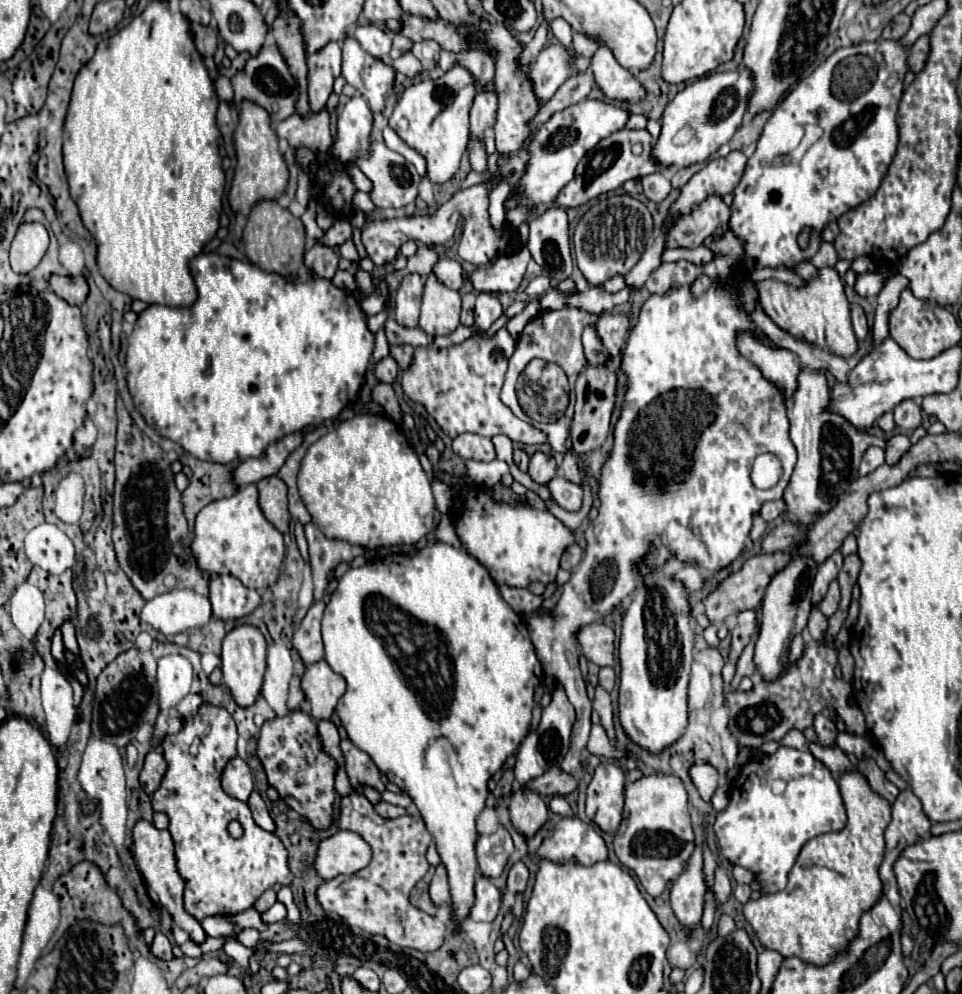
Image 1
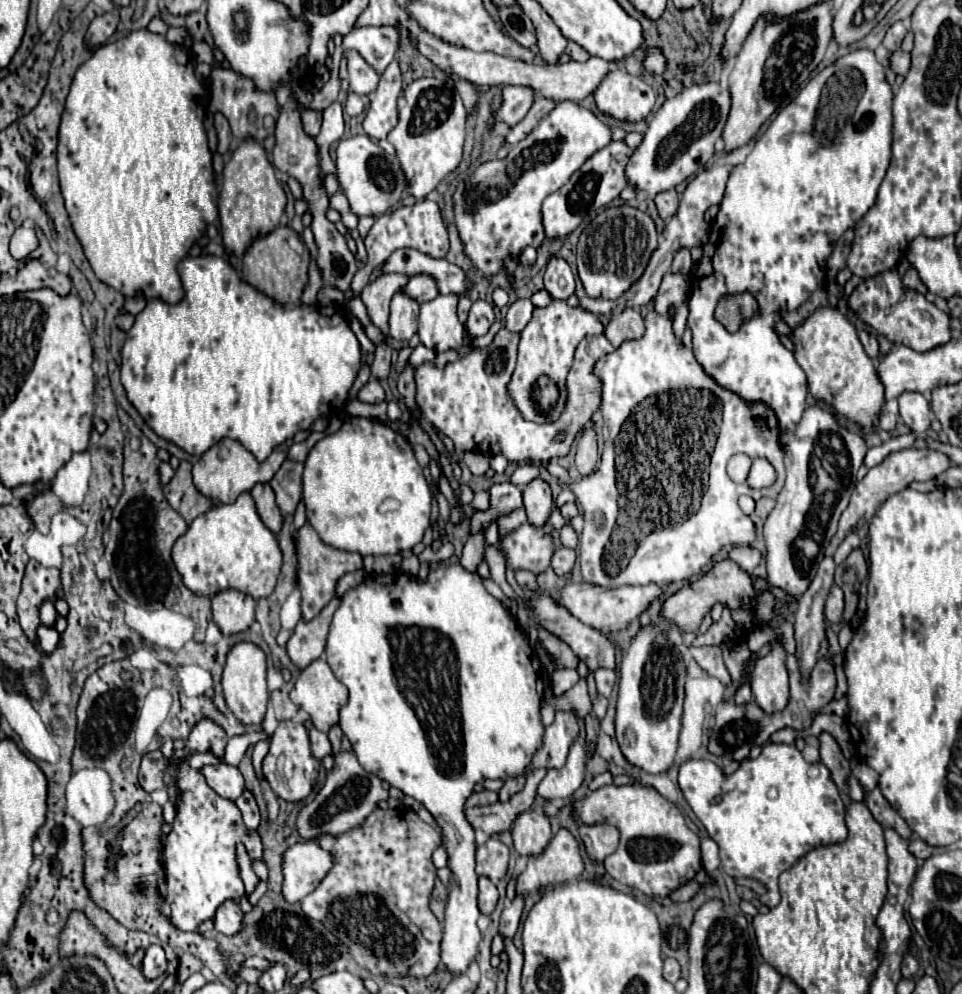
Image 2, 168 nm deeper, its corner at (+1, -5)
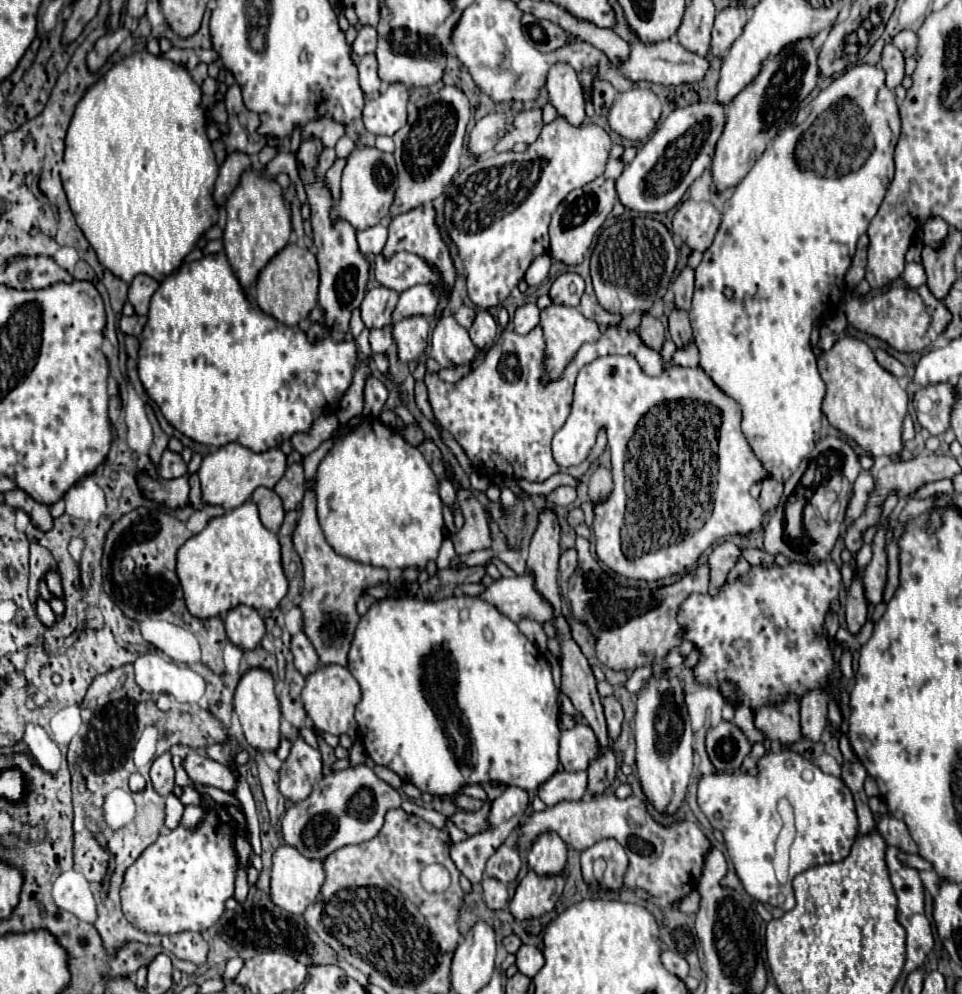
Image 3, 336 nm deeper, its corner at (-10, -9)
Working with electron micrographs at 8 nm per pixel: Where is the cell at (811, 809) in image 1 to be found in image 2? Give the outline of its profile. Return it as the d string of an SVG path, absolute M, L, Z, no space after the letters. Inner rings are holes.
M778 743L762 747L762 753L756 759L744 759L732 775L726 775L712 761L686 761L680 767L678 783L684 793L684 799L688 801L696 817L702 821L702 825L708 829L710 837L720 845L720 861L724 873L728 873L734 879L756 879L766 887L764 895L756 895L754 891L738 885L738 895L746 901L758 899L768 907L776 907L780 903L778 875L790 869L808 851L820 845L842 843L848 835L844 823L846 809L838 793L838 787L830 777L830 771L820 763L818 777L810 779L806 773L808 767L810 765L802 759L802 753L794 745L778 745ZM770 787L778 789L778 799L768 799Z

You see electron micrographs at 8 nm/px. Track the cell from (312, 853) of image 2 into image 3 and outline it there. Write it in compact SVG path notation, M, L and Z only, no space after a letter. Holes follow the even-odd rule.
M281 845L273 853L273 873L271 873L271 899L281 909L289 913L303 913L313 899L317 899L321 887L325 883L325 869L321 859L307 859L295 847Z

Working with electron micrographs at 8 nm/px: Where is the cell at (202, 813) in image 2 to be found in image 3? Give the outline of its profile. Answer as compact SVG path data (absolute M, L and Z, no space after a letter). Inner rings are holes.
M223 805L209 807L199 821L195 829L187 829L179 825L173 829L173 833L157 839L153 849L157 849L157 855L147 855L147 851L129 867L125 873L125 881L121 887L121 905L125 917L141 931L147 933L161 933L161 935L171 935L171 933L181 933L181 931L205 931L217 919L223 915L225 901L233 897L235 889L235 875L239 869L237 853L233 847L235 841L235 831L237 823L229 811L225 811Z

